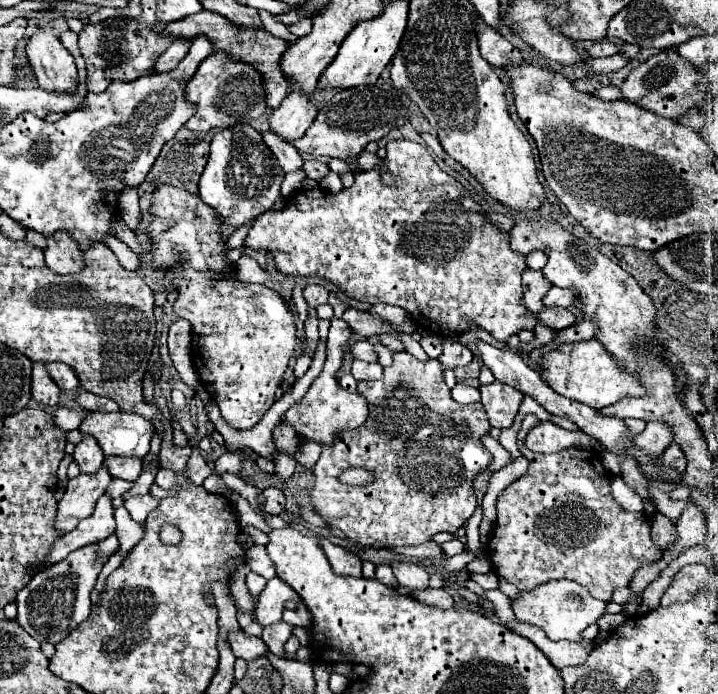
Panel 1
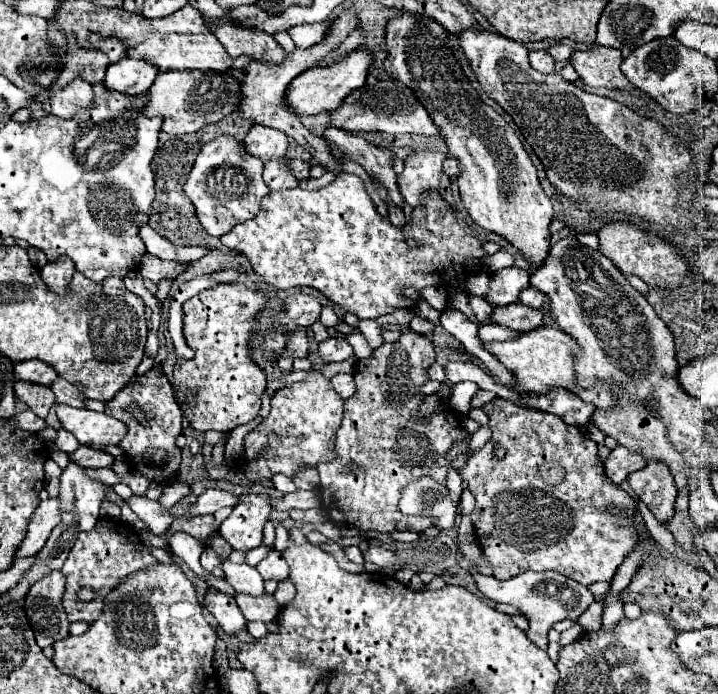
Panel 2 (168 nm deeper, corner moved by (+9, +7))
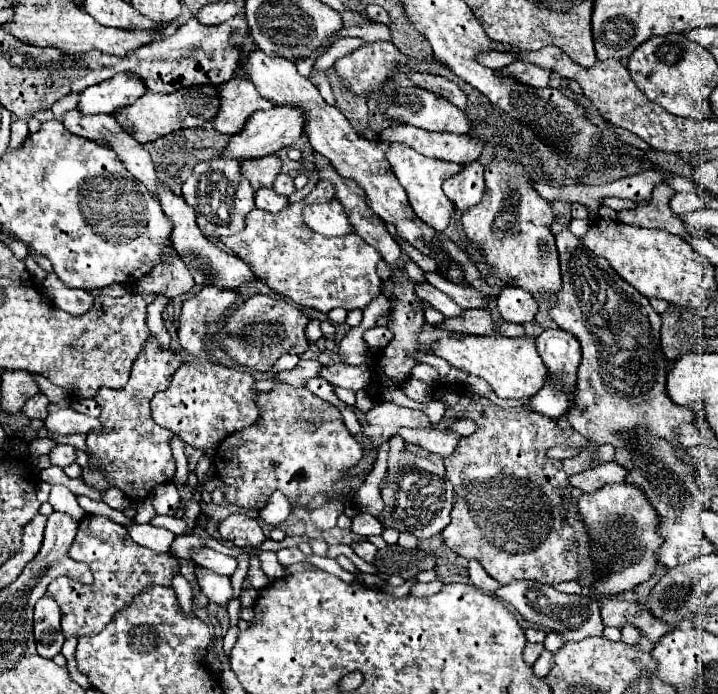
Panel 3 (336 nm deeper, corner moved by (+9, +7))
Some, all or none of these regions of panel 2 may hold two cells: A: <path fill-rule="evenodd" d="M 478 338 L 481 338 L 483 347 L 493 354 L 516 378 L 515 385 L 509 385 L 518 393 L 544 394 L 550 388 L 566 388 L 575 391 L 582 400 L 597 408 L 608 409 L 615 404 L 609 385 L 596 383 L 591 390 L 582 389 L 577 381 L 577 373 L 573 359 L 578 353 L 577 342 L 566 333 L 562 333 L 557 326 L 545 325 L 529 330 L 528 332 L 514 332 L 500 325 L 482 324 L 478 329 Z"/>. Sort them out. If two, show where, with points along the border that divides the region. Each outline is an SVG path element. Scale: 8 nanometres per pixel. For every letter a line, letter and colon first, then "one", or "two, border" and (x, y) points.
A: two, border (521, 333), (510, 339), (485, 341), (483, 343)

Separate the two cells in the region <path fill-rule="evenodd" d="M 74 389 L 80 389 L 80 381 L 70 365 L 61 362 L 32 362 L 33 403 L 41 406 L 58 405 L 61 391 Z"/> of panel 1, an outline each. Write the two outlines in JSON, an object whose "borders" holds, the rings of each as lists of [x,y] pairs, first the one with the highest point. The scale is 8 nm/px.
{"borders":[[[[32,362],[31,396],[33,403],[41,404],[41,406],[58,405],[61,391],[49,376],[45,364]]],[[[61,362],[46,363],[47,372],[51,379],[59,386],[61,390],[80,389],[79,377],[77,377],[70,365]]]]}

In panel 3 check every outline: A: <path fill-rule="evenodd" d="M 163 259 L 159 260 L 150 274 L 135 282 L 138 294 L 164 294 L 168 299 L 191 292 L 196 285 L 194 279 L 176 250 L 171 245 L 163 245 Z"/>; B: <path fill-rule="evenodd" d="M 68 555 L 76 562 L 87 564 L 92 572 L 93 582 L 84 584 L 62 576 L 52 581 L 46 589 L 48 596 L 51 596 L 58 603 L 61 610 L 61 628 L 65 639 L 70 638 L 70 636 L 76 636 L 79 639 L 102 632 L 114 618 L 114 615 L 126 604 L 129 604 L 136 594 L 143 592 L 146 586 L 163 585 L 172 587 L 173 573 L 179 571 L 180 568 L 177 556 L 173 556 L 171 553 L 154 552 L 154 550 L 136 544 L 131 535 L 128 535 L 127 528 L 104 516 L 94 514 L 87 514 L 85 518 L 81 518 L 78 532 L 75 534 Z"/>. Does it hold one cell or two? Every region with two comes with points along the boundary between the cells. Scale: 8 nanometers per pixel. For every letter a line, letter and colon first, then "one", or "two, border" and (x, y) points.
A: one
B: one

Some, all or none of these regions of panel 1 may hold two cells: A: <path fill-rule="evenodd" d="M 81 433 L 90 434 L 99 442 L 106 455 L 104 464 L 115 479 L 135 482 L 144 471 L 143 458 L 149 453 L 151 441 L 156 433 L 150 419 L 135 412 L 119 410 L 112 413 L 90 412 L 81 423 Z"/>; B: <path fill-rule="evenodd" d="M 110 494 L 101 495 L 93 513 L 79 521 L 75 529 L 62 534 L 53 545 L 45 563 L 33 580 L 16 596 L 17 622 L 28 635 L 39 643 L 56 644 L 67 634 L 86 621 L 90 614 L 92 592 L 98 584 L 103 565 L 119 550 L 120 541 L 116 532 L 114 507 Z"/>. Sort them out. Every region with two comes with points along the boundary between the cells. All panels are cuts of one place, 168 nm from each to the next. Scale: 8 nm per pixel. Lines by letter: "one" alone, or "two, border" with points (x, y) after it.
A: two, border (105, 456), (139, 456), (142, 458)
B: two, border (113, 532), (102, 540), (90, 542), (72, 550), (60, 560), (45, 567)

